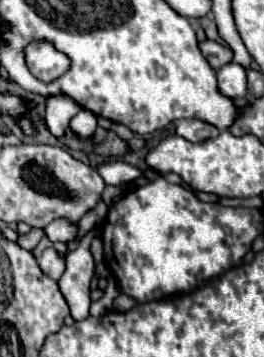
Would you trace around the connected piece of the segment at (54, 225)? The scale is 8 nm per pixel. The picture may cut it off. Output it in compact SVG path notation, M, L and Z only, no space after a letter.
M53 220L47 228L45 228L45 236L51 240L51 242L67 242L71 238L75 238L77 234L77 226L69 224L67 220Z

